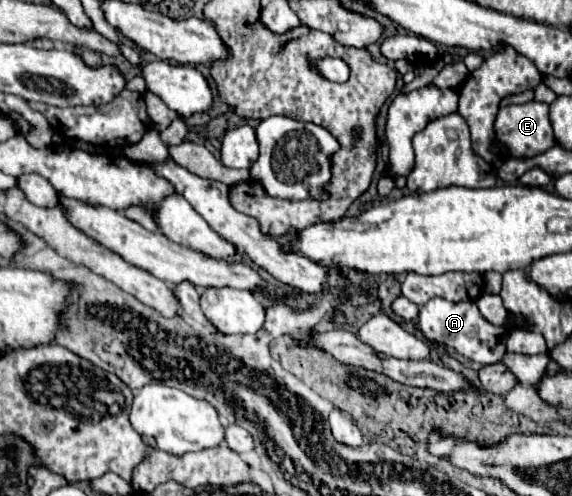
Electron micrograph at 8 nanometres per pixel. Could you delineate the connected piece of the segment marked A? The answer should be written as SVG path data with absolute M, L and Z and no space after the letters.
M442 297L430 299L420 309L418 319L414 321L414 327L422 333L422 337L426 337L428 341L446 345L446 347L458 351L460 355L464 355L464 357L480 363L480 365L492 365L492 363L498 363L502 359L502 355L506 353L506 335L508 335L510 325L516 327L522 323L510 315L506 327L494 327L492 323L488 323L482 317L476 303L472 303L472 301L452 303L452 301L446 301Z

